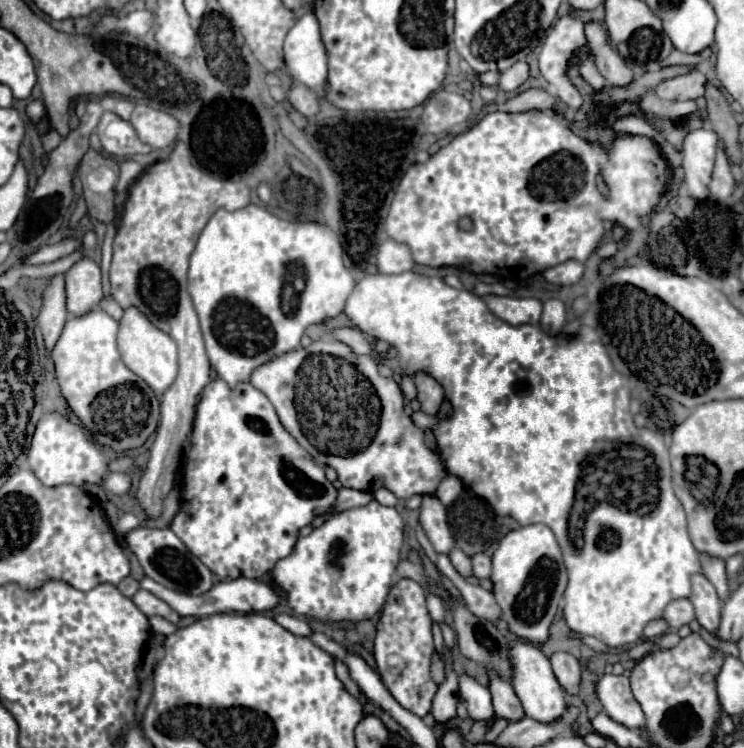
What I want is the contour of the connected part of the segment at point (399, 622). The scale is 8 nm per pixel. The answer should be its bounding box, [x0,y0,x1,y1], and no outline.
[374,579,438,717]

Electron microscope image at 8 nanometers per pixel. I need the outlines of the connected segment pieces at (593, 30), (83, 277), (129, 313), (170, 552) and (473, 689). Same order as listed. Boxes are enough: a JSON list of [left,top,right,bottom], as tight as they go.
[[586,21,634,85],[66,257,102,315],[118,307,178,397],[124,527,212,595],[458,675,492,721]]

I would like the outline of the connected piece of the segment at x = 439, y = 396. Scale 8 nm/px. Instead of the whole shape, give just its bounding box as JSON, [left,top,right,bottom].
[414,371,444,415]

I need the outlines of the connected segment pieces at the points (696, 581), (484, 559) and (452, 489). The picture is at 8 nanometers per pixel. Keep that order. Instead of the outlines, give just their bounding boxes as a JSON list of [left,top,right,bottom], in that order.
[[690,575,722,635],[472,553,492,579],[436,475,464,505]]

